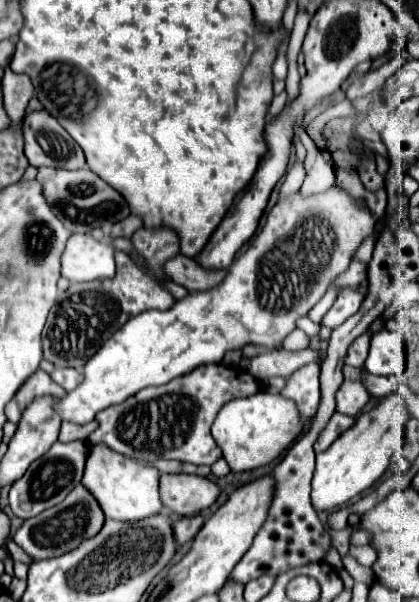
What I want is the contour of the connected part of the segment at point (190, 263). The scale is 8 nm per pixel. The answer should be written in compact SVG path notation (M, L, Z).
M174 256L172 260L166 260L162 266L162 272L174 280L176 284L184 286L186 290L194 292L194 290L208 290L216 284L220 284L222 276L226 276L226 270L220 272L206 272L204 268L200 268L196 264L196 260L188 258L188 256Z

